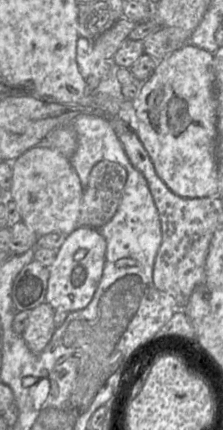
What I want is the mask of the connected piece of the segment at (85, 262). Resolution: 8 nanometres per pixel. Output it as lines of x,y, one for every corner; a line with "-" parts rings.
78,227
68,234
49,267
46,303
54,310
67,312
87,307
103,275
106,248
106,240
97,228

